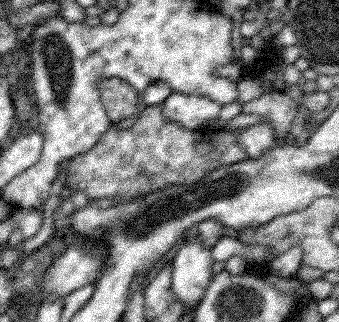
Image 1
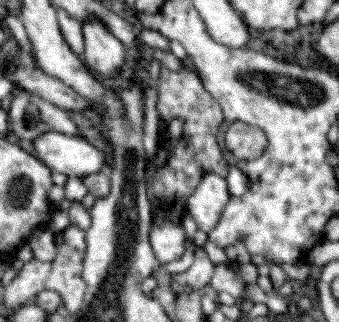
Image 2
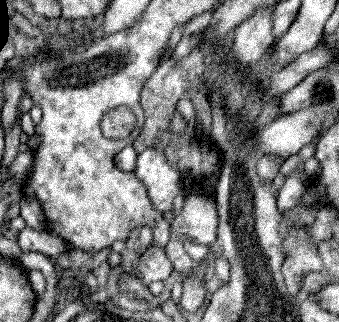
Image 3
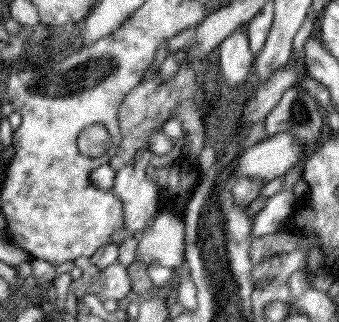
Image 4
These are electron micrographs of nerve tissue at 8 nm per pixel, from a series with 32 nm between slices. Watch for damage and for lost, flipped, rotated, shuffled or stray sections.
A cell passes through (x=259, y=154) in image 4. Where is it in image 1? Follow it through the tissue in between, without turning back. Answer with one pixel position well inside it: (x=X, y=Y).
(x=192, y=272)

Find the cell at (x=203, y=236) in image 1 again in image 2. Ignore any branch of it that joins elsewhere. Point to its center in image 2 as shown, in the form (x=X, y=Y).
(x=99, y=185)

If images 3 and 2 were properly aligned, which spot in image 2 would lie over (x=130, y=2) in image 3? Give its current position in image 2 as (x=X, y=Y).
(x=222, y=19)

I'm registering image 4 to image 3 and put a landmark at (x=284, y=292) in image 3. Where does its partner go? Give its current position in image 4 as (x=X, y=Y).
(x=251, y=320)

